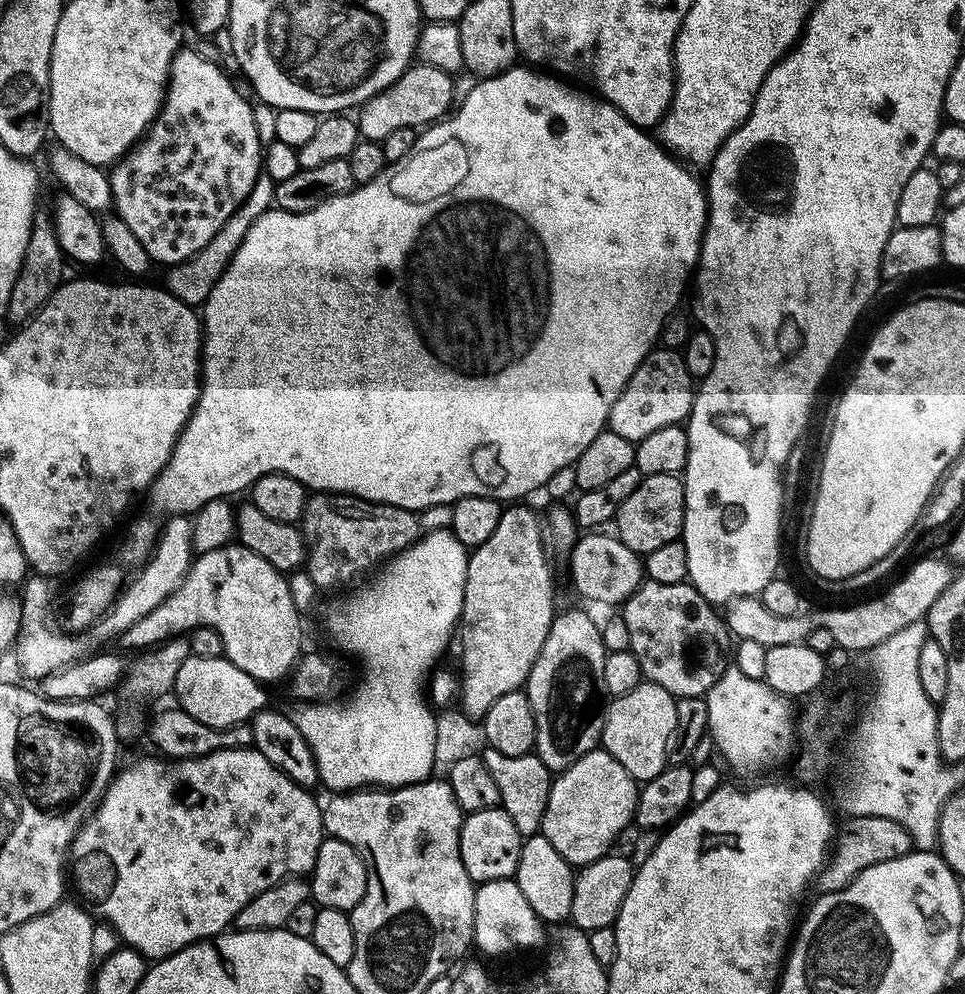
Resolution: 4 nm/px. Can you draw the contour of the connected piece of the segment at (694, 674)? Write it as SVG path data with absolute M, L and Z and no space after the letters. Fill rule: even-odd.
M645 579L639 590L634 594L630 594L630 598L624 601L622 611L626 622L626 630L630 630L630 651L634 658L638 660L638 666L641 667L643 672L643 679L662 686L662 690L666 690L671 696L677 698L682 696L707 697L710 686L714 686L714 682L718 682L718 678L722 678L722 674L730 667L730 653L734 648L734 637L725 624L725 617L706 598L702 598L702 594L698 594L698 590L691 582L671 584L670 582L654 582L653 580Z

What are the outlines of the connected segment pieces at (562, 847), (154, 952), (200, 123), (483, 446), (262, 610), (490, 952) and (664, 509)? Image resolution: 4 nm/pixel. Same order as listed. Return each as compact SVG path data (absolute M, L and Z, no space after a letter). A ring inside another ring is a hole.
M597 750L587 752L578 762L574 762L565 772L559 773L552 781L552 789L546 802L546 814L542 818L540 832L573 866L583 866L613 851L612 843L624 832L627 824L633 823L636 815L637 781L613 758L609 752Z
M255 746L217 751L193 760L169 762L164 758L155 759L144 760L137 768L128 768L125 772L120 770L113 775L112 783L105 790L96 811L84 821L72 843L70 884L76 887L83 907L97 921L108 924L129 949L140 952L149 961L159 962L186 946L197 944L199 940L211 940L220 935L235 921L238 910L242 910L250 898L258 898L258 894L270 890L283 880L311 873L318 846L326 839L326 833L321 801L316 801L309 789L298 786L298 782L282 774L282 770L274 767Z
M181 47L172 60L172 71L160 113L157 114L148 131L144 133L140 143L128 155L111 165L108 177L109 184L112 187L112 203L115 215L120 216L122 222L126 222L126 226L130 226L130 234L135 234L138 237L138 242L142 242L142 246L146 246L146 254L153 262L157 265L164 264L163 266L183 264L191 256L197 256L212 241L214 234L218 234L222 230L222 226L226 226L228 219L240 209L244 199L251 194L257 180L262 175L262 145L258 138L258 126L254 122L253 105L248 104L247 98L232 85L231 78L215 64L217 62L215 59L205 56L203 51L196 49L195 52L194 49L188 47Z
M513 66L513 67L511 67L511 68L509 68L509 69L508 69L508 71L506 71L506 72L500 72L500 73L498 73L498 74L497 74L497 76L493 76L493 77L491 77L491 78L484 78L484 79L481 79L481 80L480 80L480 81L479 81L479 82L476 82L476 85L474 85L474 86L473 86L473 88L472 88L472 89L470 89L470 90L469 90L469 92L468 92L468 97L466 97L466 98L465 98L465 100L464 100L464 101L462 101L462 102L461 102L461 104L460 104L460 109L458 109L458 108L459 108L459 104L458 104L458 107L457 107L457 108L456 108L456 109L455 109L455 111L453 111L453 112L452 112L452 113L451 113L451 115L449 115L449 116L448 116L448 117L447 117L447 118L444 118L444 119L441 119L441 120L440 120L440 121L439 121L439 122L437 122L437 123L435 123L435 124L433 124L433 125L431 125L431 126L428 126L428 127L425 127L425 128L424 128L424 129L423 129L423 131L421 131L421 132L420 132L420 133L419 133L419 136L418 136L418 140L419 140L419 143L420 143L420 145L419 145L419 146L417 146L417 147L415 147L415 148L413 148L413 149L412 149L412 153L411 153L411 154L409 154L409 156L407 156L407 157L406 157L406 158L402 158L402 159L401 159L401 160L399 160L399 161L398 161L398 162L394 162L394 163L393 163L393 164L388 164L388 165L387 165L387 167L385 167L385 169L384 169L384 171L382 171L382 172L380 172L380 173L379 173L379 174L378 174L378 178L374 178L374 179L373 179L373 180L372 180L372 181L370 181L370 182L369 182L369 183L368 183L368 184L361 184L361 185L359 185L359 186L356 186L356 187L353 187L353 189L352 189L352 191L351 191L351 192L346 192L346 193L344 193L344 195L342 195L342 196L332 196L332 197L330 197L330 199L328 199L328 200L327 200L327 201L326 201L326 202L322 202L322 203L321 203L321 204L320 204L320 205L318 205L318 206L317 206L317 207L316 207L316 208L311 208L311 210L310 210L310 211L309 211L309 212L305 212L305 213L303 213L303 214L289 214L289 213L287 213L287 212L285 212L285 211L284 211L284 209L283 209L283 208L281 208L281 207L279 207L279 206L273 206L273 207L271 207L271 208L269 208L269 209L268 209L268 211L267 211L267 212L264 212L264 213L263 213L263 214L262 214L262 215L261 215L261 216L259 216L259 218L258 218L258 219L257 219L257 220L256 220L256 221L255 221L255 222L254 222L254 226L250 226L250 230L246 230L246 238L242 238L242 242L241 242L241 243L240 243L240 245L239 245L239 246L238 246L238 250L237 250L237 251L236 251L236 253L235 253L235 254L234 254L234 258L233 258L233 259L232 259L232 261L230 261L230 263L228 263L228 267L227 267L227 268L225 268L225 270L224 270L224 273L222 273L222 275L220 275L220 281L218 281L218 283L217 283L217 284L215 284L215 285L214 285L214 287L212 287L212 292L211 292L211 293L210 293L210 294L209 294L209 296L208 296L208 299L207 299L207 300L205 300L205 301L204 301L204 303L203 303L203 305L202 305L202 383L201 383L201 385L200 385L200 396L199 396L199 398L198 398L198 399L196 399L196 407L195 407L195 408L193 408L193 410L192 410L192 416L191 416L191 418L189 418L189 420L188 420L188 424L187 424L187 426L185 426L185 428L183 428L183 429L182 429L182 431L180 431L180 436L179 436L179 438L177 438L177 440L176 440L176 445L175 445L175 446L174 446L174 450L173 450L173 451L172 451L172 453L171 453L171 454L170 454L170 458L169 458L169 459L168 459L168 461L167 461L167 462L166 462L166 466L165 466L165 467L164 467L164 469L162 469L162 470L161 470L161 472L160 472L160 473L159 473L159 475L157 475L157 476L156 476L156 480L155 480L155 481L154 481L154 483L153 483L153 484L152 484L152 486L151 486L151 489L150 489L150 497L151 497L151 496L152 496L152 504L153 504L153 506L154 506L154 507L156 507L156 508L157 508L157 510L158 510L158 511L160 511L160 512L168 512L168 513L167 513L167 515L168 515L168 516L169 516L169 517L173 517L173 516L188 516L188 515L189 515L189 514L195 514L195 513L197 513L197 512L199 512L199 510L200 510L200 508L201 508L201 507L202 507L202 506L206 506L206 504L207 504L207 503L208 503L208 502L212 502L212 501L213 501L213 500L215 500L215 499L222 499L222 498L233 498L233 497L232 497L232 496L236 496L236 495L238 495L238 494L239 494L239 492L244 492L244 493L247 493L247 492L248 492L248 491L249 491L249 489L251 489L251 487L252 487L252 485L254 485L254 484L256 484L256 483L257 483L257 482L258 482L258 478L262 478L262 477L263 477L263 476L265 476L265 475L266 475L266 474L282 474L282 475L283 475L283 476L289 476L289 477L290 477L290 478L294 478L294 479L295 479L295 480L297 480L297 482L299 482L299 483L300 483L300 484L303 484L303 485L304 485L304 487L305 487L305 489L308 489L308 490L311 490L311 491L312 491L312 492L313 492L313 493L316 493L316 494L339 494L339 495L341 495L341 496L356 496L356 497L358 497L358 499L359 499L359 500L369 500L369 501L370 501L370 502L374 502L374 503L375 503L375 504L389 504L389 505L390 505L390 506L402 506L402 507L403 507L403 508L405 508L405 509L406 509L406 510L410 510L410 511L411 511L411 512L415 512L415 513L417 513L417 514L419 514L419 513L421 513L421 512L423 512L423 511L424 511L424 510L425 510L425 509L427 509L427 508L439 508L439 507L441 507L441 506L451 506L451 505L453 505L453 504L455 504L455 503L456 503L456 501L458 501L458 500L461 500L461 499L462 499L462 498L470 498L470 497L471 497L471 496L485 496L485 497L486 497L486 498L490 498L490 499L491 499L491 500L498 500L498 501L501 501L501 502L516 502L516 501L519 501L519 500L516 500L516 499L518 499L518 498L519 498L519 496L528 496L528 495L530 495L530 494L531 494L531 492L532 492L532 491L534 491L534 490L535 490L535 488L538 488L538 490L540 490L540 489L543 489L543 488L544 488L544 487L545 487L545 484L546 484L546 482L547 482L547 480L548 480L548 479L549 479L549 478L550 478L550 477L551 477L551 476L552 476L552 475L554 475L554 474L557 474L557 473L558 473L558 470L562 470L562 468L563 468L563 467L566 467L566 466L568 466L568 465L575 465L575 463L576 463L576 460L577 460L577 458L578 458L578 457L579 457L579 456L580 456L580 455L581 455L581 454L582 454L582 450L586 450L586 446L590 446L590 442L594 442L594 438L598 438L598 434L599 434L599 433L600 433L600 432L602 432L602 431L605 431L605 428L606 428L606 425L607 425L607 423L608 423L608 415L609 415L609 414L610 414L610 410L611 410L611 409L612 409L612 407L613 407L613 406L614 406L614 402L618 402L618 398L619 398L619 397L620 397L620 395L621 395L621 394L622 394L622 390L623 390L623 389L624 389L624 387L626 387L626 385L627 385L627 384L628 384L628 383L629 383L629 382L630 382L630 378L631 378L631 377L632 377L632 375L633 375L633 374L634 374L634 370L638 370L638 366L639 366L639 365L640 365L640 364L641 364L641 363L642 363L642 362L643 362L643 360L644 360L644 359L646 359L646 358L647 358L647 356L648 356L648 354L649 354L649 352L651 352L651 351L653 351L653 349L655 349L655 348L656 348L656 347L657 347L657 344L658 344L658 341L656 341L656 339L658 339L658 338L659 338L659 336L660 336L660 331L662 331L662 330L663 330L663 328L664 328L664 323L666 323L666 322L667 322L667 320L668 320L668 315L670 315L670 314L671 314L671 312L672 312L672 311L674 311L674 310L675 310L675 308L676 308L676 307L678 307L678 306L679 306L679 304L680 304L680 299L682 299L682 298L683 298L683 296L684 296L684 287L686 287L686 286L687 286L687 284L688 284L688 287L689 287L689 284L690 284L690 281L691 281L691 280L692 280L692 279L693 279L693 276L694 276L694 273L695 273L695 271L696 271L696 269L697 269L697 267L698 267L698 265L699 265L699 263L700 263L700 247L701 247L701 246L702 246L702 242L703 242L703 241L704 241L704 228L705 228L705 227L706 227L706 226L707 226L707 225L708 225L708 198L707 198L707 195L706 195L706 188L705 188L705 185L704 185L704 184L703 184L703 183L702 183L702 180L701 180L701 177L700 177L700 180L699 180L699 178L698 178L698 177L696 177L696 176L695 176L695 174L694 174L694 173L692 173L692 172L691 172L691 170L692 170L692 171L693 171L693 169L692 169L692 168L691 168L691 167L688 167L688 166L685 166L685 165L684 165L684 164L683 164L683 163L681 163L681 161L680 161L680 160L679 160L679 159L677 159L677 157L676 157L676 156L675 156L675 155L673 155L673 153L671 153L671 152L669 152L669 151L668 151L668 149L667 149L667 148L665 148L665 147L664 147L664 145L663 145L663 144L661 144L661 143L660 143L660 141L659 141L659 139L657 139L657 137L656 137L656 136L655 136L655 135L652 135L652 134L649 134L649 133L648 133L648 132L647 132L647 131L645 131L645 129L643 129L643 128L640 128L640 127L638 127L638 126L637 126L637 124L635 124L635 123L634 123L634 122L630 122L630 121L629 121L629 120L627 120L627 119L626 119L626 117L624 117L624 116L623 116L623 114L621 114L621 112L620 112L620 111L619 111L619 110L617 110L617 108L616 108L616 107L614 107L614 106L613 106L613 105L612 105L612 104L611 104L611 103L610 103L610 101L608 101L608 100L605 100L605 99L603 99L603 98L601 98L601 97L600 97L600 96L599 96L599 95L596 95L596 94L593 94L593 93L592 93L592 92L591 92L591 91L588 91L588 90L583 90L583 91L584 91L584 92L579 92L579 90L578 90L578 89L576 89L576 88L571 88L571 86L572 86L572 87L576 87L576 86L573 86L573 85L572 85L572 84L571 84L571 83L568 83L568 82L565 82L565 81L564 81L564 80L563 80L563 79L560 79L560 78L557 78L557 77L556 77L556 76L555 76L555 75L552 75L552 74L549 74L549 73L548 73L548 72L547 72L547 71L544 71L544 70L536 70L536 71L533 71L533 69L532 69L532 68L531 68L531 67L528 67L528 66L523 66L523 67L524 67L524 68L520 68L520 67L521 67L521 66Z
M233 542L225 548L199 553L193 559L192 567L184 576L183 582L157 608L150 610L150 614L138 618L134 626L127 628L120 635L118 644L124 648L152 650L195 629L212 628L222 638L224 656L234 666L259 682L267 682L266 680L280 680L284 675L285 679L296 668L302 655L300 639L304 636L300 629L300 619L302 613L290 594L288 576L270 566L266 558L258 558L258 554L246 550L239 542Z
M515 879L485 880L474 894L474 930L472 939L475 947L488 956L508 956L511 952L524 952L536 948L544 940L545 925L530 910L530 902L522 895Z
M654 474L643 477L634 494L622 502L615 514L615 535L638 554L646 554L650 550L658 550L658 546L666 546L666 542L680 540L684 530L685 503L686 489L679 475Z

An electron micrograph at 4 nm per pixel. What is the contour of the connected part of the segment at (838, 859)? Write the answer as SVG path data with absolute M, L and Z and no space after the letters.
M848 816L845 821L845 824L839 825L834 851L826 867L819 873L818 885L820 884L821 893L842 890L850 886L850 882L854 882L854 878L862 874L862 870L870 870L870 866L878 866L878 862L890 862L890 858L902 858L907 852L913 851L912 836L906 826L898 826L898 822L890 818Z

